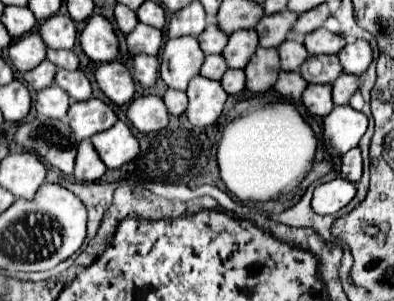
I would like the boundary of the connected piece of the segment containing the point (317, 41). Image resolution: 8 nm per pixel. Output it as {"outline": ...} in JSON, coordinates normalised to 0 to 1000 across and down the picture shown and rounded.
{"outline":[[[817,90],[782,110],[772,130],[772,150],[787,183],[807,183],[807,176],[858,176],[878,150],[878,136],[868,116],[843,110]]]}

